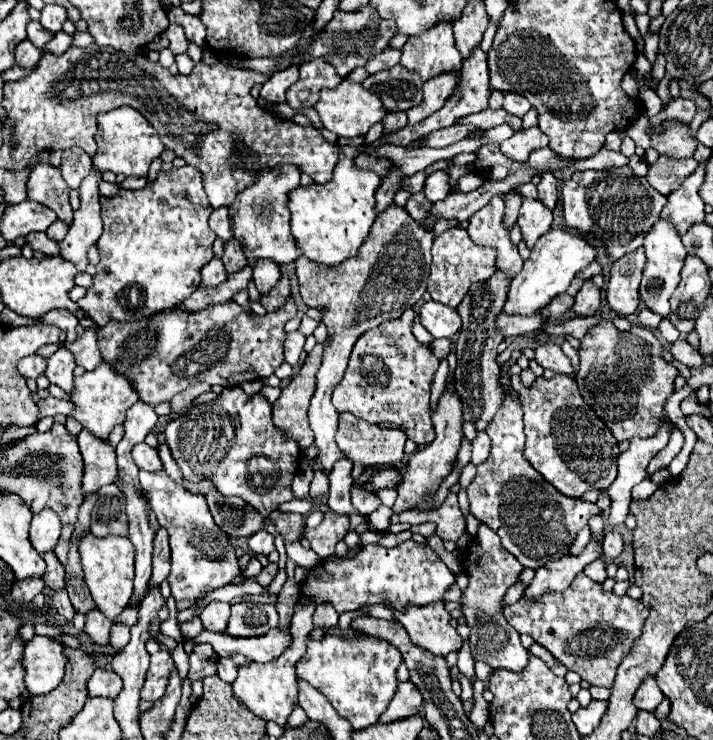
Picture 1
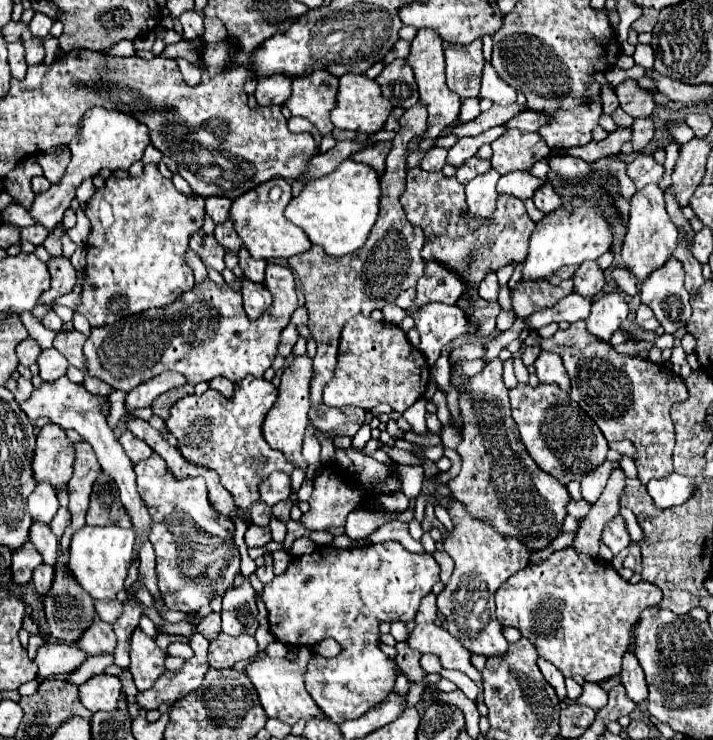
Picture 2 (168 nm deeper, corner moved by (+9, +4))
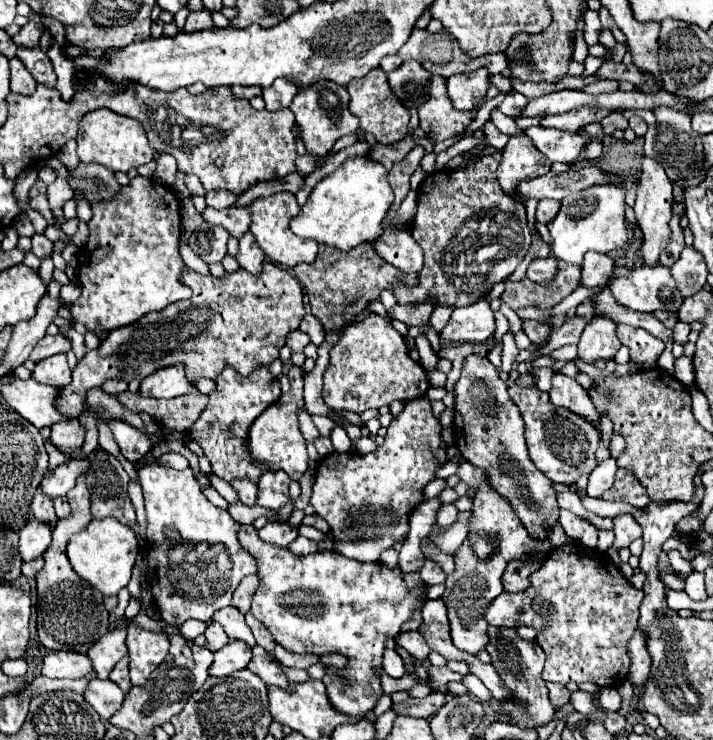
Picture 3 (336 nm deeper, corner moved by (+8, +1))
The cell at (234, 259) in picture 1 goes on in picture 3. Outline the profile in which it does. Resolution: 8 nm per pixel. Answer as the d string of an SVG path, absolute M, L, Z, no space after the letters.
M206 207L202 211L202 217L212 225L222 225L236 239L240 239L250 229L250 211L246 207L230 207L222 211Z

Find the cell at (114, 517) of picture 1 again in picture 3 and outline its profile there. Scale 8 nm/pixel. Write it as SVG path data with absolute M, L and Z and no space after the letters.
M104 449L94 453L86 475L94 519L114 517L124 525L132 525L136 521L134 507L126 491L128 481L128 473L114 455L106 453Z

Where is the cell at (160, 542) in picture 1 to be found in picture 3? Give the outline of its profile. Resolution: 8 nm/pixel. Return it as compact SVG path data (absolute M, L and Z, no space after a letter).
M124 657L110 673L110 681L114 681L122 691L124 695L130 691L132 683L130 683L130 677L128 677L128 657Z

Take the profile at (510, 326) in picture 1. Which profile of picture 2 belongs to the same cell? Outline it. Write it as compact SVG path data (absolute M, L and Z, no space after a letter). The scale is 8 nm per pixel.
M569 294L563 300L559 300L553 308L547 310L539 310L533 312L533 316L521 318L531 330L539 330L541 326L547 326L551 322L575 322L581 318L589 316L589 308L591 308L591 298L583 298L579 294Z

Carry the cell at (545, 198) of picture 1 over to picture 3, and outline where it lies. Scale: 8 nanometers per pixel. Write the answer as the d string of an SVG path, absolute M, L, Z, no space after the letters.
M542 199L542 201L538 203L538 209L536 209L536 221L548 225L550 219L554 219L554 215L558 215L558 211L560 211L560 201Z

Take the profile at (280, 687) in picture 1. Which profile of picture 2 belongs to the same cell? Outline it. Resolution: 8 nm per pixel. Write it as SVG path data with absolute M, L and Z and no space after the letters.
M303 648L297 660L287 660L287 658L263 658L257 662L251 662L245 666L245 674L249 674L249 680L253 682L259 702L263 710L267 712L269 718L277 718L285 724L295 724L299 718L313 718L313 716L323 716L323 712L317 708L309 692L305 690L303 684L303 672L309 660L309 650Z

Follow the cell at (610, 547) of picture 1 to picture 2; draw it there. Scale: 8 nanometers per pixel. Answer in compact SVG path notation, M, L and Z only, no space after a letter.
M615 516L605 528L603 528L603 538L601 538L613 554L619 554L623 548L629 546L629 534L625 530L625 522L621 516Z

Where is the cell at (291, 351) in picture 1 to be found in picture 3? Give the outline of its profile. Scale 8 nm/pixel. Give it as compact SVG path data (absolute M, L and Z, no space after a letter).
M294 331L294 333L290 333L288 337L286 337L286 345L292 349L292 351L304 351L304 347L310 343L310 337L306 335L306 333L302 333L302 331Z

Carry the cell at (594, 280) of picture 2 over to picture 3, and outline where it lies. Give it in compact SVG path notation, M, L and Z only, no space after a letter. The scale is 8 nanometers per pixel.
M586 253L582 261L582 285L584 287L600 287L608 285L614 271L614 259L602 253Z

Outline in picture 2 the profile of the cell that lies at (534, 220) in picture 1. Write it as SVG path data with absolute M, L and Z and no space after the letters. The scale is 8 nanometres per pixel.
M413 168L407 174L407 188L401 194L401 204L411 224L419 224L425 232L425 246L421 250L423 260L439 260L445 266L457 270L467 286L479 284L489 270L497 270L507 262L523 262L527 256L527 242L535 228L529 218L523 200L515 196L499 196L497 210L491 220L461 218L459 212L467 208L465 188L457 178L445 178L441 172L425 172Z

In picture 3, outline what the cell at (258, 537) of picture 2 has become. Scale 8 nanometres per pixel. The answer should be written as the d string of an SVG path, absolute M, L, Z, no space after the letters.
M268 523L258 531L260 539L276 547L288 547L298 537L298 527L290 523Z

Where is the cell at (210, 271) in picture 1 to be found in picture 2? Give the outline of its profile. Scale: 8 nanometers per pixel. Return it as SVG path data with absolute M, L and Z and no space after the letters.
M201 230L189 240L189 248L197 252L197 256L201 258L203 264L207 264L207 268L213 268L217 272L225 270L225 260L223 260L225 250L215 242L213 236L205 236Z

